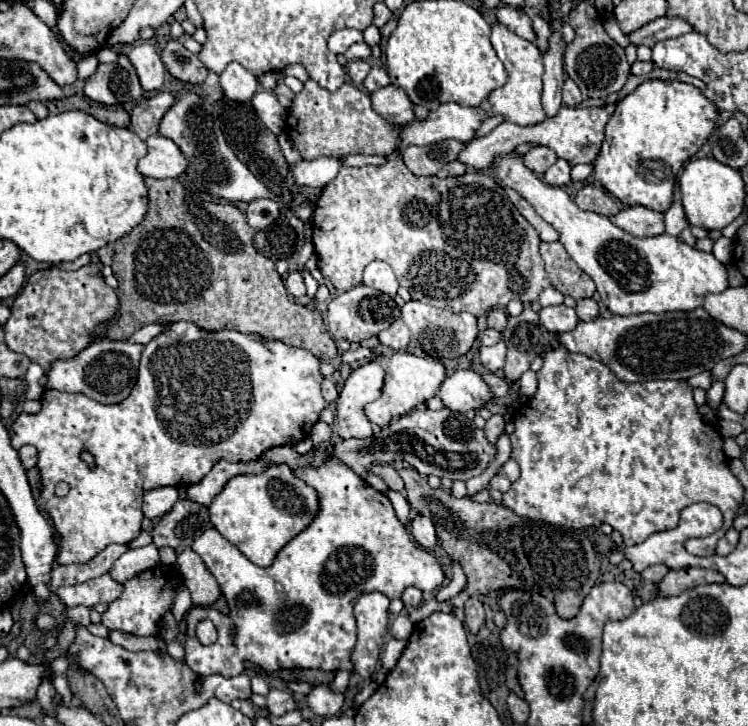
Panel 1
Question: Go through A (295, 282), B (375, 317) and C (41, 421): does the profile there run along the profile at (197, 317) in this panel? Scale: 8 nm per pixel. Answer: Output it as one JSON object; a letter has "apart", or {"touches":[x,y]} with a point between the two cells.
{"A":{"touches":[286,289]},"B":{"touches":[327,328]},"C":{"touches":[249,333]}}

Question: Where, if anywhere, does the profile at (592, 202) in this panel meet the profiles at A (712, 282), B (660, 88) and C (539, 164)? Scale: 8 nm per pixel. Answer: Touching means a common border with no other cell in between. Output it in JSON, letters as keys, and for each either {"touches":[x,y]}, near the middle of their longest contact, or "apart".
{"A":{"touches":[589,209]},"B":{"touches":[607,191]},"C":"apart"}

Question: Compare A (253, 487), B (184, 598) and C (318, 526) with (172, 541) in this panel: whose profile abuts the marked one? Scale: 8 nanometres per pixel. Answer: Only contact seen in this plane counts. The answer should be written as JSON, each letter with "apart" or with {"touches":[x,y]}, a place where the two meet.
{"A":{"touches":[209,517]},"B":"apart","C":{"touches":[199,535]}}

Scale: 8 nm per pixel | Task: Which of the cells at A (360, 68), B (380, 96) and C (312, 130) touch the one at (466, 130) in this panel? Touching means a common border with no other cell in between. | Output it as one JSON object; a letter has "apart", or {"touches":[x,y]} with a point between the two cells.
{"A":"apart","B":{"touches":[408,123]},"C":{"touches":[400,137]}}

